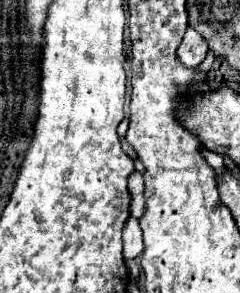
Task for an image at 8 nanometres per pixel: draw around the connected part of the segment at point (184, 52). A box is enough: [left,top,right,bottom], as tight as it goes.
[178,27,208,69]

